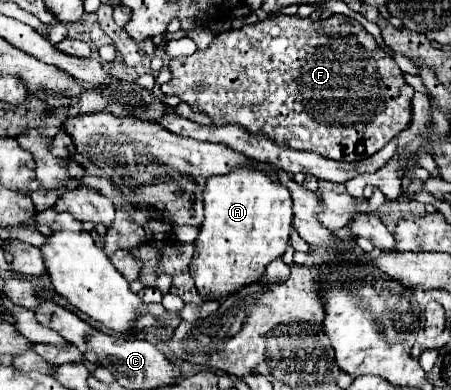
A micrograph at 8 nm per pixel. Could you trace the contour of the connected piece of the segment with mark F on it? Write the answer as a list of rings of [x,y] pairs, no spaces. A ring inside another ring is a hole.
[[[275,16],[271,20],[265,22],[257,22],[251,26],[243,26],[239,30],[227,30],[227,32],[219,32],[213,42],[205,48],[205,50],[197,50],[191,56],[181,56],[181,58],[173,58],[169,60],[169,70],[173,74],[173,78],[161,86],[165,96],[177,96],[181,102],[187,102],[189,106],[199,106],[217,126],[221,124],[239,124],[243,128],[247,128],[251,134],[267,134],[271,140],[275,140],[281,146],[289,146],[295,150],[303,150],[303,152],[317,152],[325,158],[331,160],[345,160],[345,162],[357,162],[363,158],[373,156],[375,152],[379,152],[389,140],[393,140],[401,130],[407,128],[407,122],[411,122],[411,98],[415,94],[415,90],[405,82],[399,66],[395,64],[393,58],[389,58],[373,40],[373,36],[369,32],[363,30],[363,26],[353,20],[353,18],[345,18],[345,16],[331,16],[325,22],[315,20],[311,22],[309,18],[301,20],[295,16]],[[197,84],[205,84],[203,92],[197,92],[195,86]]]

